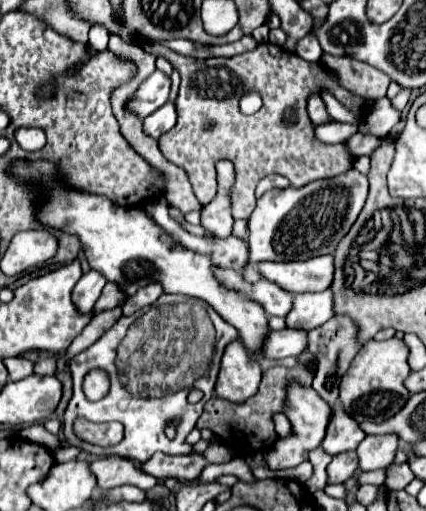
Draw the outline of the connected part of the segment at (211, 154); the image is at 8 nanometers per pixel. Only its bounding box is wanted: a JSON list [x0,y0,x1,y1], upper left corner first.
[144,42,374,220]

